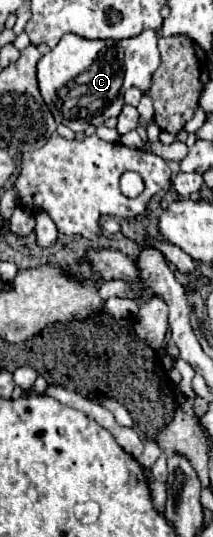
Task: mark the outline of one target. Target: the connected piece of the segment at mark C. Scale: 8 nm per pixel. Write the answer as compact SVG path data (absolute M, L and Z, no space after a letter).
M146 30L126 40L86 40L74 34L62 36L58 46L42 56L36 66L38 88L54 120L82 134L88 124L100 126L104 120L118 116L124 106L124 92L130 86L144 92L160 66L158 30Z

